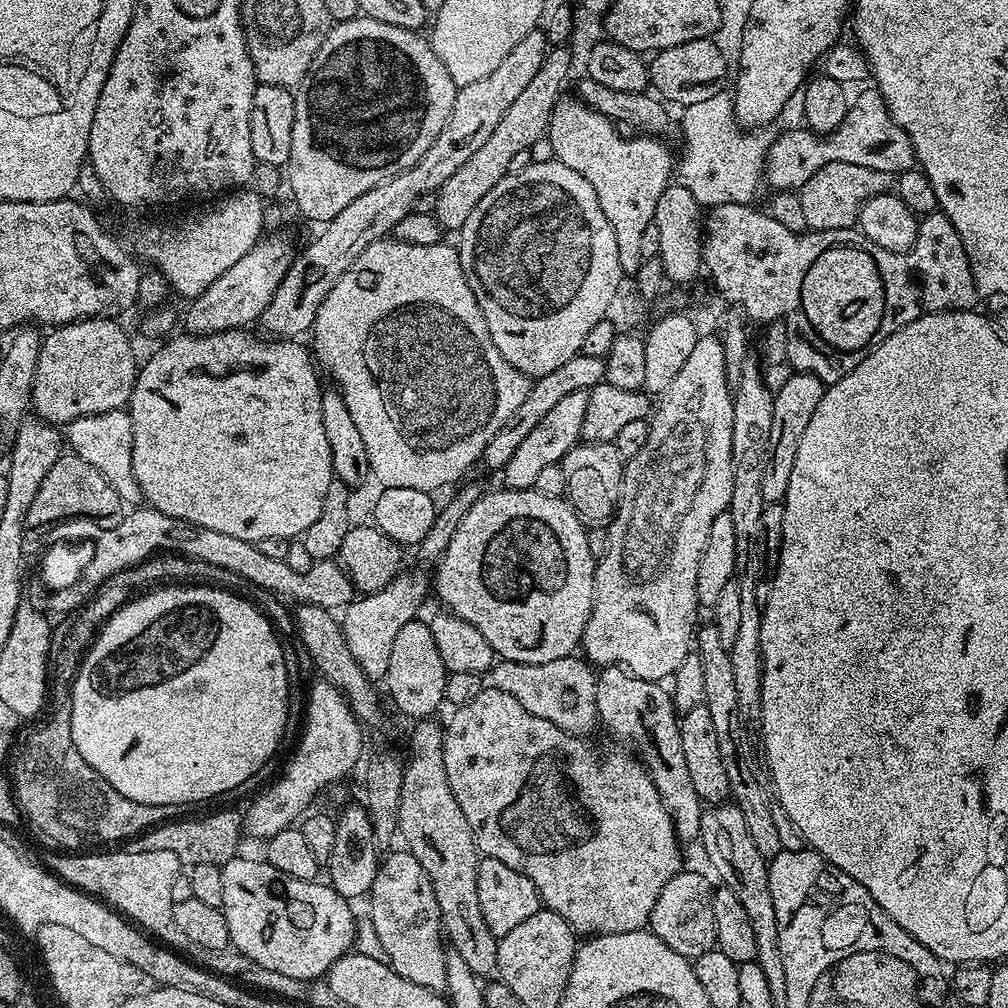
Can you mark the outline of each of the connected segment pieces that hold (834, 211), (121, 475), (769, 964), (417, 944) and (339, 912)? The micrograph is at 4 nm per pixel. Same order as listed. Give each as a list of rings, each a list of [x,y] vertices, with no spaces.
[[[830,162],[798,189],[798,195],[808,228],[814,232],[825,232],[856,228],[864,203],[875,196],[885,195],[889,188],[890,176],[887,172],[870,170],[870,166],[854,166],[854,162]]]
[[[127,411],[99,412],[93,416],[83,416],[73,420],[66,428],[66,444],[75,455],[86,458],[114,490],[118,490],[118,498],[125,505],[136,506],[141,503],[142,493],[138,486],[138,478],[134,478],[134,462],[132,451],[134,450],[134,426],[132,417]]]
[[[721,802],[705,807],[698,844],[699,847],[704,847],[713,870],[720,875],[719,883],[725,888],[734,890],[734,894],[738,894],[738,902],[742,902],[742,907],[754,926],[755,961],[762,966],[766,974],[770,994],[774,994],[774,1005],[784,1006],[786,970],[778,946],[778,922],[774,918],[774,898],[768,885],[769,861],[762,854],[758,854],[758,846],[754,846],[750,838],[750,830],[746,826],[746,818],[742,818],[742,810],[738,810],[734,802]]]
[[[407,850],[392,852],[388,857],[379,861],[376,877],[372,883],[372,890],[367,897],[368,912],[372,915],[372,932],[376,935],[376,940],[380,943],[380,948],[385,952],[387,963],[402,978],[414,982],[418,986],[426,986],[432,992],[440,992],[447,989],[446,982],[446,940],[442,935],[440,926],[440,911],[438,902],[434,894],[434,886],[422,870],[422,862],[414,858],[414,854]]]
[[[233,858],[227,861],[221,867],[222,874],[222,911],[226,918],[226,926],[228,927],[228,939],[231,947],[235,951],[241,952],[246,958],[250,958],[252,963],[262,966],[266,970],[274,970],[278,974],[286,974],[286,978],[298,978],[305,982],[313,982],[323,977],[329,972],[337,962],[340,961],[341,956],[349,951],[348,939],[352,936],[352,912],[349,901],[332,889],[331,883],[317,882],[316,880],[299,880],[298,878],[290,878],[284,876],[282,870],[274,870],[274,866],[270,866],[263,859],[257,860],[240,860],[240,858]]]

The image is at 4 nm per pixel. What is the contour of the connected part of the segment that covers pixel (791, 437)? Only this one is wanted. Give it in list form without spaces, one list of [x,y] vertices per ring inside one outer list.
[[[793,371],[792,377],[772,397],[774,419],[770,425],[770,446],[766,458],[766,470],[762,470],[762,498],[765,504],[781,503],[790,486],[790,470],[794,470],[794,458],[798,458],[798,442],[802,442],[802,434],[806,434],[806,426],[810,426],[810,418],[814,418],[814,410],[818,410],[818,402],[822,402],[825,385],[814,374]]]

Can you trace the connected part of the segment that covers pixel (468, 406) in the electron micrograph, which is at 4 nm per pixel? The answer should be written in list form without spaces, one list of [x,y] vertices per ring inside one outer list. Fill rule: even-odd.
[[[385,238],[375,240],[370,246],[366,246],[366,250],[362,250],[354,266],[346,270],[346,274],[342,274],[334,290],[330,290],[326,302],[322,302],[316,315],[316,322],[310,329],[310,336],[316,339],[314,356],[319,367],[323,371],[325,368],[336,379],[335,387],[343,394],[346,406],[350,406],[350,414],[354,417],[358,431],[362,433],[362,442],[366,442],[371,475],[377,476],[384,488],[413,488],[432,494],[435,493],[435,488],[454,483],[475,460],[477,463],[483,457],[491,439],[518,406],[522,405],[522,400],[526,398],[530,387],[529,377],[514,366],[510,366],[510,362],[502,358],[498,346],[494,346],[494,338],[490,338],[490,330],[474,298],[474,290],[470,290],[464,277],[459,251],[453,245],[451,248],[448,242],[418,246],[395,238]]]

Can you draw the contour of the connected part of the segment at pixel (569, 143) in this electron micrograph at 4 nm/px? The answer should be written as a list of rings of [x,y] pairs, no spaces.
[[[579,98],[557,100],[546,135],[554,146],[556,160],[582,174],[594,186],[598,206],[602,206],[602,214],[606,214],[606,222],[614,230],[614,242],[618,242],[621,273],[635,277],[644,261],[642,234],[655,221],[658,198],[670,183],[668,175],[674,172],[674,156],[672,160],[671,154],[656,141],[659,139],[620,137],[609,117],[598,114]]]

